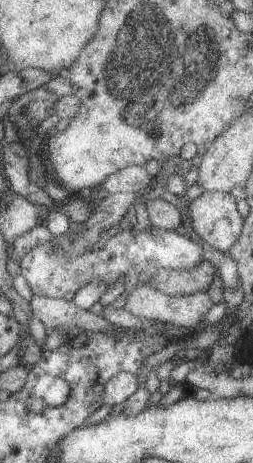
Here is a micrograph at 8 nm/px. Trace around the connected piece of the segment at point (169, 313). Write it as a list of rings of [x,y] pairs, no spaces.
[[[138,282],[131,290],[124,309],[140,319],[157,320],[196,331],[213,305],[208,290],[189,296],[167,296],[145,282]]]

